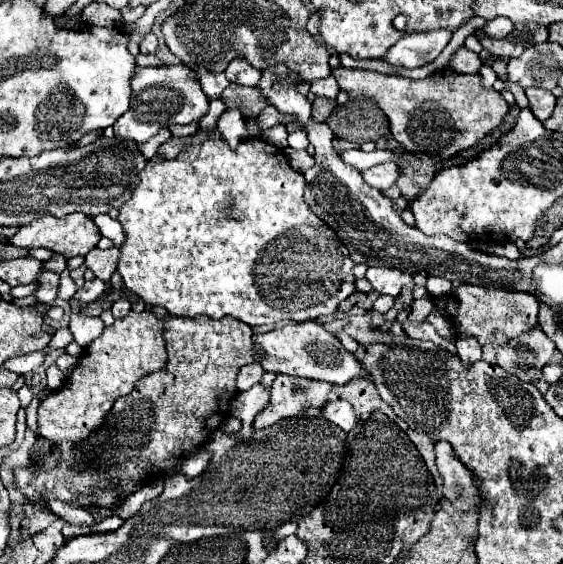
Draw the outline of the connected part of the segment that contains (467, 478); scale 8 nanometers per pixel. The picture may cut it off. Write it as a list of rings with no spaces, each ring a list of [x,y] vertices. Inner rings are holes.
[[[436,441],[434,443],[436,465],[444,479],[444,497],[456,507],[458,513],[464,513],[472,505],[480,507],[480,491],[478,481],[474,479],[472,471],[466,469],[454,455],[450,443]]]

